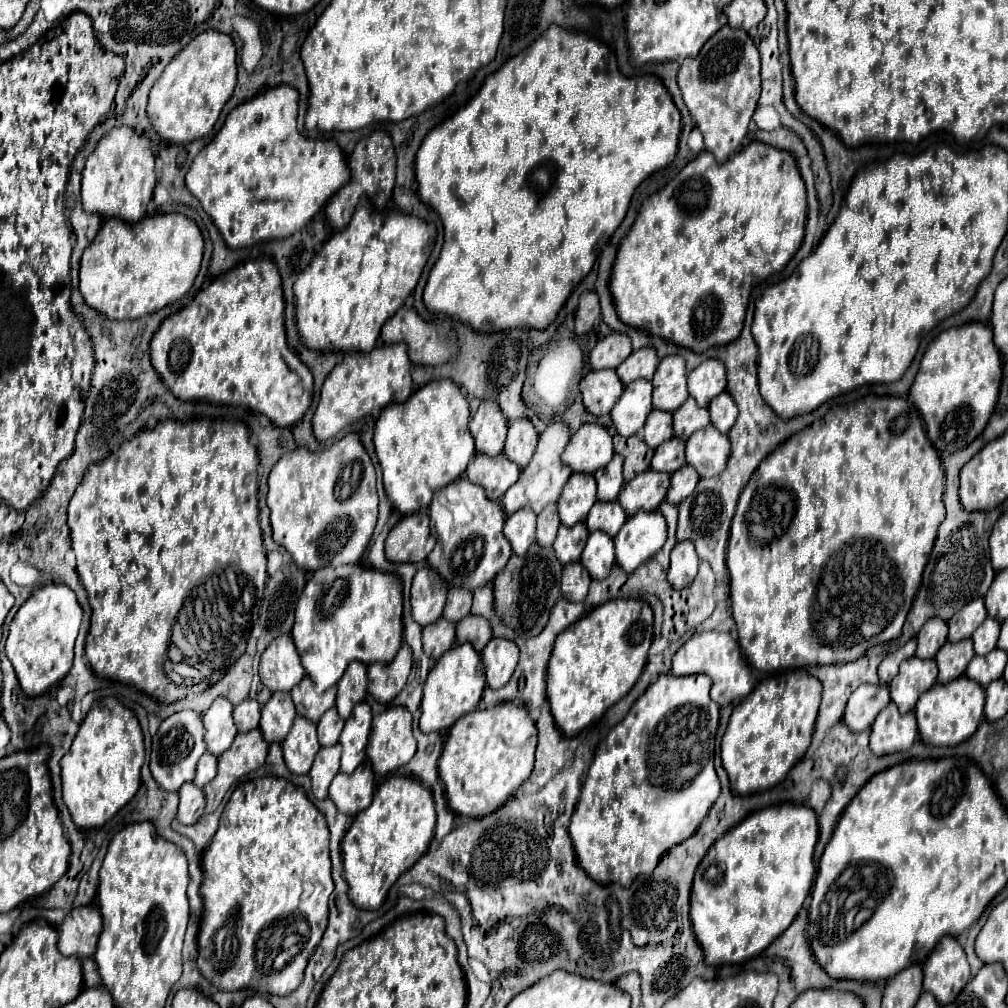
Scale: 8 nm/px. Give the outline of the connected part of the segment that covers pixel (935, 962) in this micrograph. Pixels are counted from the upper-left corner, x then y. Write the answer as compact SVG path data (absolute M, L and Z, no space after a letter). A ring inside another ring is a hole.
M944 937L924 961L924 991L932 993L936 1001L944 1007L954 1003L954 999L958 997L958 993L964 989L968 981L970 981L970 965L966 961L964 949L958 945L954 937Z

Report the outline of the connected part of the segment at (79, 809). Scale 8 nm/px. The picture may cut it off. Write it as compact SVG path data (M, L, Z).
M114 697L94 701L70 751L60 761L62 799L82 831L102 827L136 795L144 757L144 737L136 715Z

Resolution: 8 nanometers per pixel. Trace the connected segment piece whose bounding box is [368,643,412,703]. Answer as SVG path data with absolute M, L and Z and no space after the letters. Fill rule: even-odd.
M404 643L390 665L370 665L368 667L368 695L378 703L390 703L406 685L408 671L412 667L412 653Z

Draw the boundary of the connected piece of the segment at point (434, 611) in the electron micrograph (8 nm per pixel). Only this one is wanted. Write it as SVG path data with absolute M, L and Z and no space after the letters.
M424 565L418 569L412 581L412 617L420 627L426 627L442 617L442 609L446 603L446 589L448 585L440 575L434 575L434 571Z

